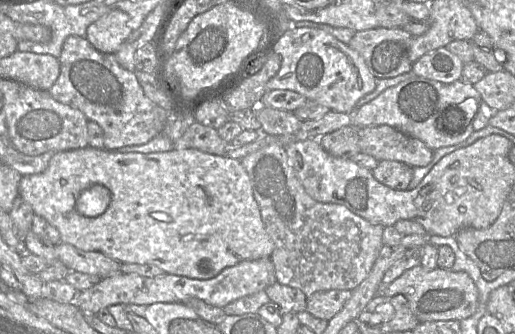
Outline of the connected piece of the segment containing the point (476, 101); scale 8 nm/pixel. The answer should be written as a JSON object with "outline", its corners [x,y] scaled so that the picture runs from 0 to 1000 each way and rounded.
{"outline":[[[802,225],[751,263],[730,293],[682,332],[682,371],[693,380],[755,374],[814,416],[841,452],[903,422],[918,395],[918,359],[930,335],[936,293],[915,249],[895,237],[858,249]]]}

